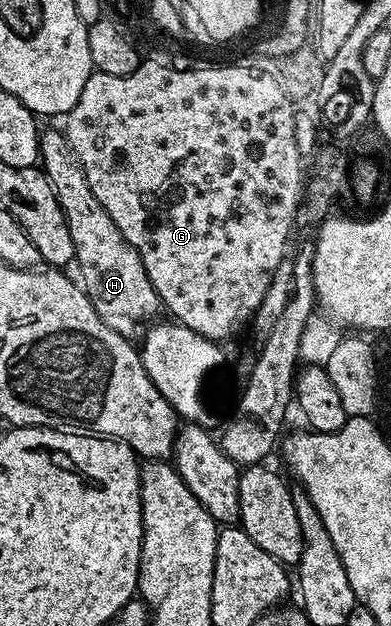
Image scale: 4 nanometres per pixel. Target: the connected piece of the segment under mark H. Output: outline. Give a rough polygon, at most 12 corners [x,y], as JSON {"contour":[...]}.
{"contour":[[68,137],[39,162],[71,228],[80,285],[132,335],[161,299],[139,252],[95,200]]}

